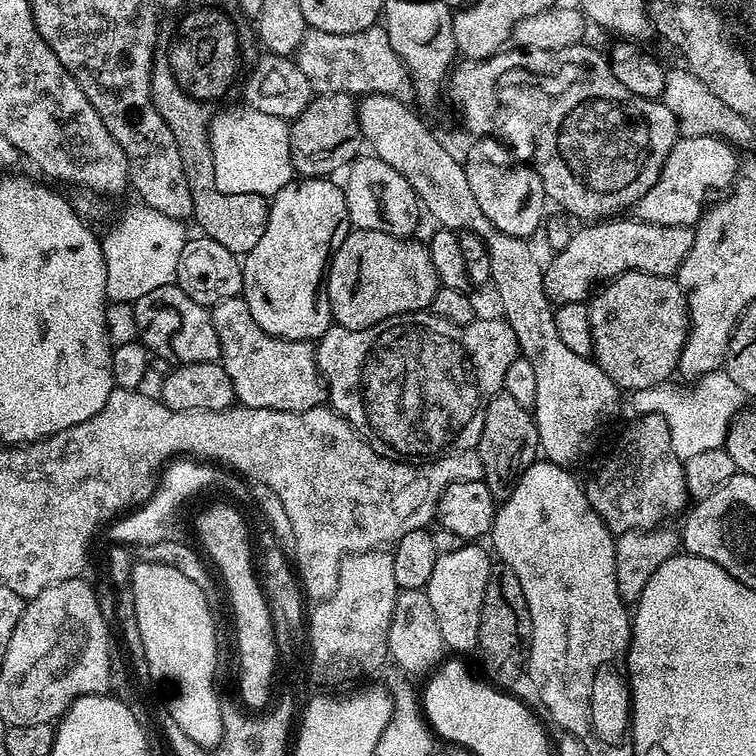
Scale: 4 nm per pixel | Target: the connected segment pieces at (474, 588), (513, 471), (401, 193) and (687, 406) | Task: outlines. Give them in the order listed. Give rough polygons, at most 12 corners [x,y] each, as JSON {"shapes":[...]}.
{"shapes":[[[466,542],[427,586],[445,649],[473,651],[494,560]],[[499,392],[478,451],[494,500],[541,451],[533,413]],[[361,154],[342,187],[353,229],[405,238],[422,205],[394,166]],[[721,370],[688,388],[632,392],[636,416],[659,414],[680,460],[725,447],[746,403]]]}

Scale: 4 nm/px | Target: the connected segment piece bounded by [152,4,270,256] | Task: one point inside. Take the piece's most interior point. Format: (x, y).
(198, 55)

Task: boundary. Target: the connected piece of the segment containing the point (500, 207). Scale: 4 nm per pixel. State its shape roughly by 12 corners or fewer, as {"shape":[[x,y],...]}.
{"shape":[[490,136],[462,156],[482,214],[502,234],[545,223],[542,178]]}

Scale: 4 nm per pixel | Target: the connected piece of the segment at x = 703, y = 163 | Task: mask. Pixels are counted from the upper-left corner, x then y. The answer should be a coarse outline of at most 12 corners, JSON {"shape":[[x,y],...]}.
{"shape":[[677,139],[635,219],[692,228],[735,185],[737,149]]}

